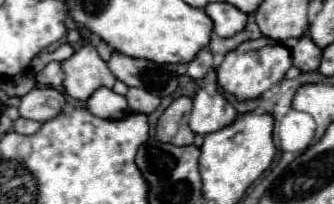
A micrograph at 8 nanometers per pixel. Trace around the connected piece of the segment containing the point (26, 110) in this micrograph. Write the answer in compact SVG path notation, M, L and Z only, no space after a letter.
M36 87L32 91L28 91L18 105L20 117L24 119L34 119L34 121L48 121L54 119L56 115L60 115L60 111L64 109L64 95L52 87Z

